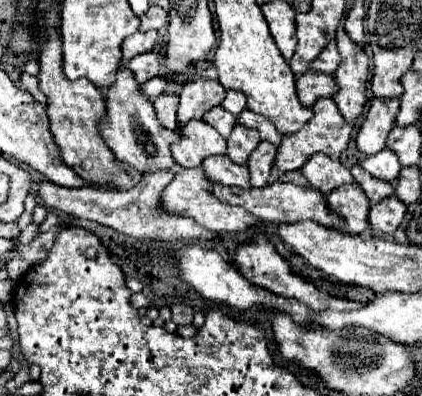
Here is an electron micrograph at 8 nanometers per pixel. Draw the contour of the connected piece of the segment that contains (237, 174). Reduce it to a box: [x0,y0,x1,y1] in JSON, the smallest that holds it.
[202,155,252,189]

